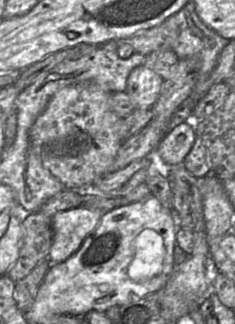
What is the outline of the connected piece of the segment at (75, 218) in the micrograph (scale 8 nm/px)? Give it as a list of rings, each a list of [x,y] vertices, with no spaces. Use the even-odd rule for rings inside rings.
[[[85,207],[73,208],[65,211],[57,212],[52,217],[53,239],[49,253],[49,260],[52,264],[58,264],[67,260],[82,245],[86,237],[98,225],[103,213],[108,211],[100,211]]]

